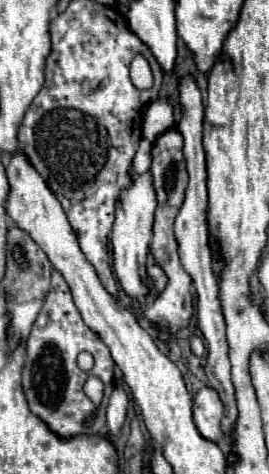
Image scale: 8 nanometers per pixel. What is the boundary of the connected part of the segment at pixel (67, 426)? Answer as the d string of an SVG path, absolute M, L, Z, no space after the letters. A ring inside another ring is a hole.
M52 273L52 285L42 305L38 319L26 339L26 363L22 373L22 387L26 391L30 411L40 417L56 435L74 437L80 433L100 433L106 423L106 405L112 393L114 381L114 361L108 345L94 333L80 315L74 305L70 287L60 273ZM80 351L88 351L94 357L94 367L86 373L76 365L76 357ZM88 377L98 377L104 383L102 403L96 407L84 393L84 383ZM98 411L92 425L84 425L84 419Z

